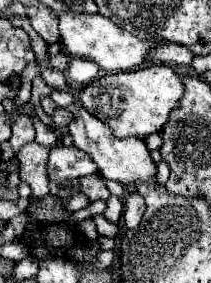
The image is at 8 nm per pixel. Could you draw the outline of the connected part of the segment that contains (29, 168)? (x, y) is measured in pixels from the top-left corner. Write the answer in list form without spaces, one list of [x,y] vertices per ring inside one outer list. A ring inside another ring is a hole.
[[[36,141],[32,143],[26,143],[18,153],[18,161],[22,163],[20,167],[20,181],[30,185],[32,189],[32,195],[30,195],[30,201],[40,201],[44,195],[48,195],[48,175],[44,173],[44,165],[48,161],[48,155],[50,151],[54,149],[54,145],[46,147],[46,145],[40,145]]]

